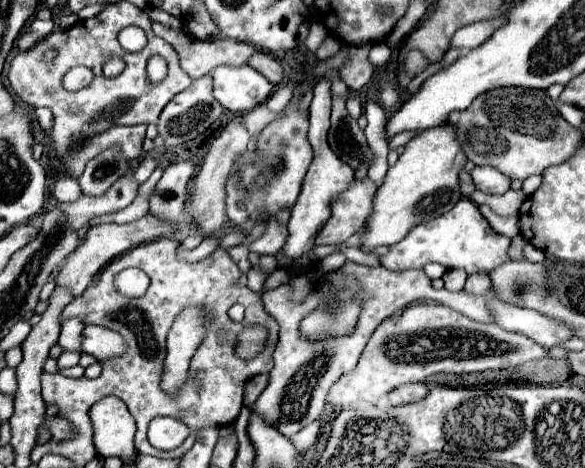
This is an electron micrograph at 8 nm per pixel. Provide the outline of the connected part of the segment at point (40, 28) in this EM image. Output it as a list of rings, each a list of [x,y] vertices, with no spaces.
[[[34,19],[32,25],[28,27],[28,31],[18,39],[18,49],[20,51],[30,49],[32,45],[36,45],[44,37],[48,37],[52,33],[52,29],[54,29],[54,23],[52,21],[38,21],[38,19]]]

